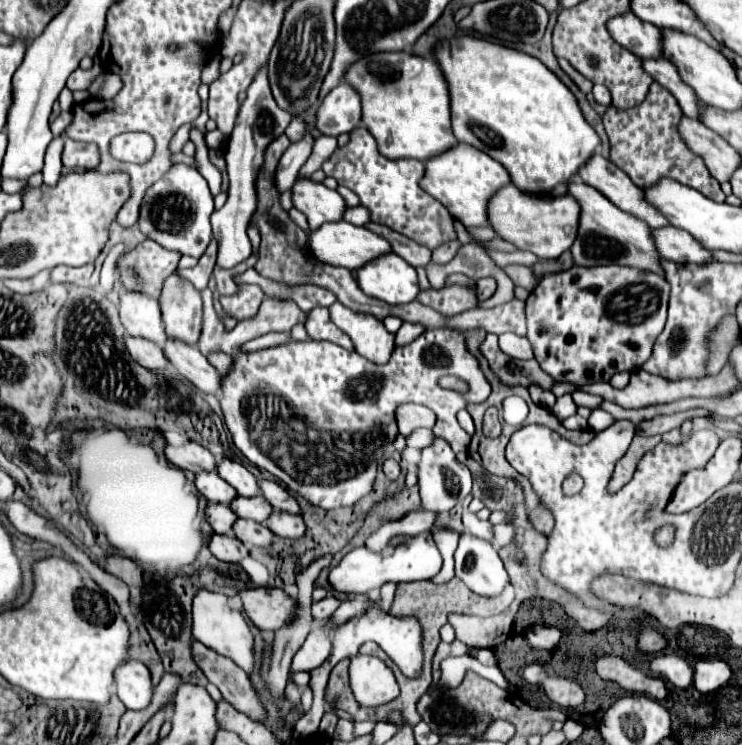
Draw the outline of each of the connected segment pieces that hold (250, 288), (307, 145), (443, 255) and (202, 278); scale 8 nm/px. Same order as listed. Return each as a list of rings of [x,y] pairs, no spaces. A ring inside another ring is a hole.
[[[240,285],[240,291],[236,295],[220,297],[220,303],[226,315],[234,317],[236,321],[244,321],[258,313],[264,298],[265,295],[258,285]]]
[[[306,133],[300,143],[290,145],[286,149],[286,153],[280,157],[280,163],[278,163],[278,169],[276,169],[278,193],[284,193],[294,185],[300,167],[306,163],[306,159],[308,159],[308,155],[312,151],[312,143],[314,143],[312,135]]]
[[[446,241],[446,245],[432,251],[432,261],[434,263],[448,263],[452,259],[452,255],[458,251],[458,247],[460,247],[458,241]]]
[[[212,237],[212,241],[210,241],[208,249],[204,251],[204,255],[200,257],[198,265],[192,267],[192,269],[178,269],[176,273],[180,277],[188,279],[198,291],[202,291],[208,285],[208,279],[212,275],[212,269],[214,269],[214,263],[216,263],[216,253],[218,253],[218,245],[216,245],[216,241]]]

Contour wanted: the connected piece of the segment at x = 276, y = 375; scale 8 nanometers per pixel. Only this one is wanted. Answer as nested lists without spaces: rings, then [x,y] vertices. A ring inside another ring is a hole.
[[[432,329],[432,331],[426,331],[422,333],[418,339],[414,339],[410,345],[406,347],[400,347],[400,349],[394,349],[392,351],[392,357],[386,365],[374,365],[370,363],[368,359],[364,359],[362,355],[358,355],[356,351],[346,351],[334,343],[328,343],[328,341],[290,341],[290,343],[284,343],[284,345],[278,345],[278,347],[270,347],[270,349],[260,349],[260,351],[252,351],[252,353],[240,353],[234,357],[232,361],[232,369],[228,373],[222,375],[222,393],[220,393],[220,409],[224,413],[224,421],[232,433],[232,441],[234,445],[242,451],[242,455],[256,467],[260,469],[266,469],[268,473],[272,473],[274,477],[278,477],[282,483],[286,483],[290,487],[290,491],[302,495],[306,501],[310,501],[312,505],[318,505],[322,509],[334,509],[334,507],[350,507],[354,505],[360,497],[364,497],[370,489],[372,489],[372,483],[374,483],[374,477],[376,477],[376,471],[378,467],[382,465],[384,461],[384,447],[388,441],[394,441],[396,435],[398,435],[398,427],[396,427],[396,419],[394,419],[394,409],[402,403],[418,403],[418,405],[426,405],[430,407],[436,415],[438,415],[438,421],[436,421],[436,427],[434,427],[434,433],[438,437],[444,437],[454,453],[460,453],[460,451],[466,451],[468,449],[468,443],[470,443],[470,435],[458,425],[456,421],[456,413],[460,409],[464,409],[468,403],[482,403],[486,401],[486,397],[490,395],[490,383],[486,381],[482,369],[480,369],[480,363],[478,359],[468,353],[466,349],[466,343],[464,343],[464,337],[462,333],[458,331],[452,331],[452,329]],[[444,375],[454,375],[458,379],[464,379],[468,383],[468,391],[466,393],[456,393],[456,391],[448,391],[448,389],[442,389],[438,387],[438,379],[444,377]]]

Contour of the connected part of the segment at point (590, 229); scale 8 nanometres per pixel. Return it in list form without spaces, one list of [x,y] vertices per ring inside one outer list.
[[[580,179],[570,181],[570,195],[580,203],[580,219],[578,219],[578,235],[572,245],[572,255],[576,265],[600,265],[600,263],[618,263],[626,267],[638,267],[654,273],[662,273],[660,255],[656,253],[654,241],[650,237],[650,229],[642,219],[634,219],[632,213],[618,209],[608,197],[602,197],[598,189],[590,189]]]

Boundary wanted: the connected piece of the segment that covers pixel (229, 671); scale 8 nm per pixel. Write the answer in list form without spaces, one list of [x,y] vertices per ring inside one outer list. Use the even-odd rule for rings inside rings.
[[[194,641],[192,653],[194,663],[202,669],[206,679],[220,689],[228,703],[250,715],[254,721],[264,721],[264,709],[258,701],[258,693],[254,691],[244,669],[240,669],[232,659],[218,655],[214,649],[208,649],[200,641]]]

